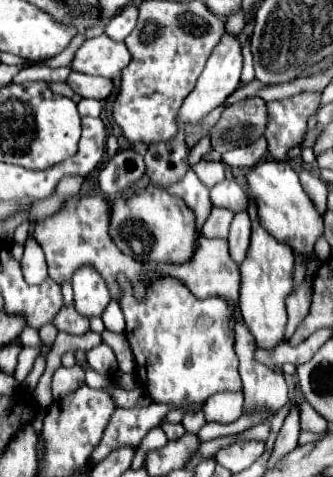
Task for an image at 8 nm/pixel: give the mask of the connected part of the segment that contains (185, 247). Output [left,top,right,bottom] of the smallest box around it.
[111,186,199,264]

